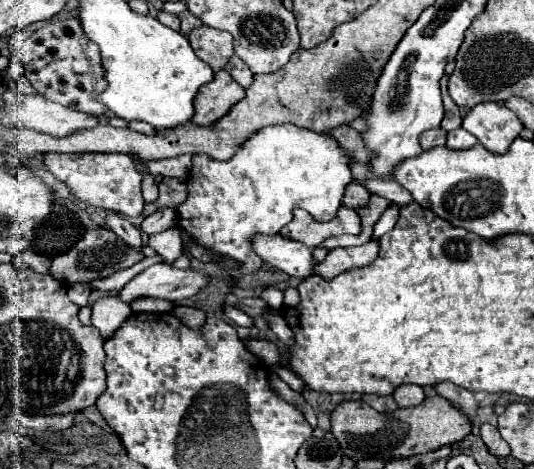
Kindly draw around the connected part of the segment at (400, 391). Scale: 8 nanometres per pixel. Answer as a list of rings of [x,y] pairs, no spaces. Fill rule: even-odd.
[[[401,385],[395,389],[393,399],[399,407],[415,407],[425,401],[425,391],[417,385]]]

